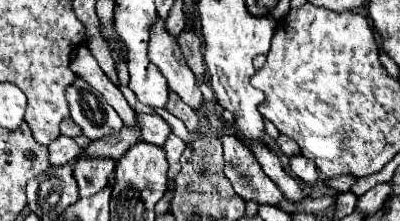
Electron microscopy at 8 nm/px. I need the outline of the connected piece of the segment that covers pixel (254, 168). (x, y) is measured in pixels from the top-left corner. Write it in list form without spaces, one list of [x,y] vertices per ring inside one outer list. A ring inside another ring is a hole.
[[[218,135],[218,139],[224,147],[224,175],[238,195],[258,205],[278,205],[280,201],[286,201],[278,185],[262,171],[256,157],[252,157],[252,151],[248,151],[236,135]]]

